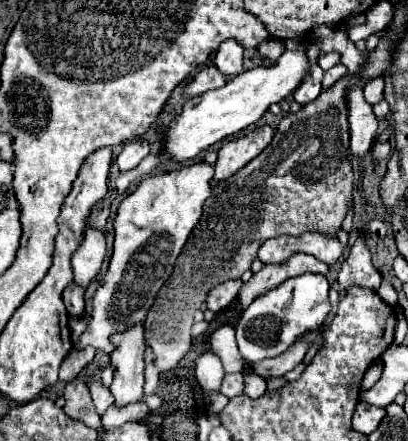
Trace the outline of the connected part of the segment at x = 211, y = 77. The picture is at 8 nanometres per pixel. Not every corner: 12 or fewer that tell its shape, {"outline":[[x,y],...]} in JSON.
{"outline":[[216,66],[202,68],[186,86],[188,96],[222,88],[230,78]]}

